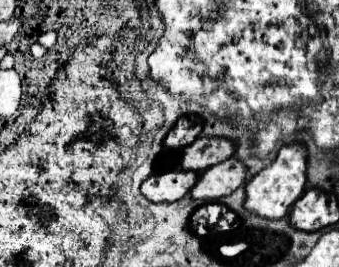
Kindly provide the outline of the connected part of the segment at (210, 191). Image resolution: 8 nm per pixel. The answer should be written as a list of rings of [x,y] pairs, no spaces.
[[[232,157],[198,173],[198,179],[188,195],[192,199],[218,201],[236,191],[244,183],[244,179],[246,179],[246,167]]]

